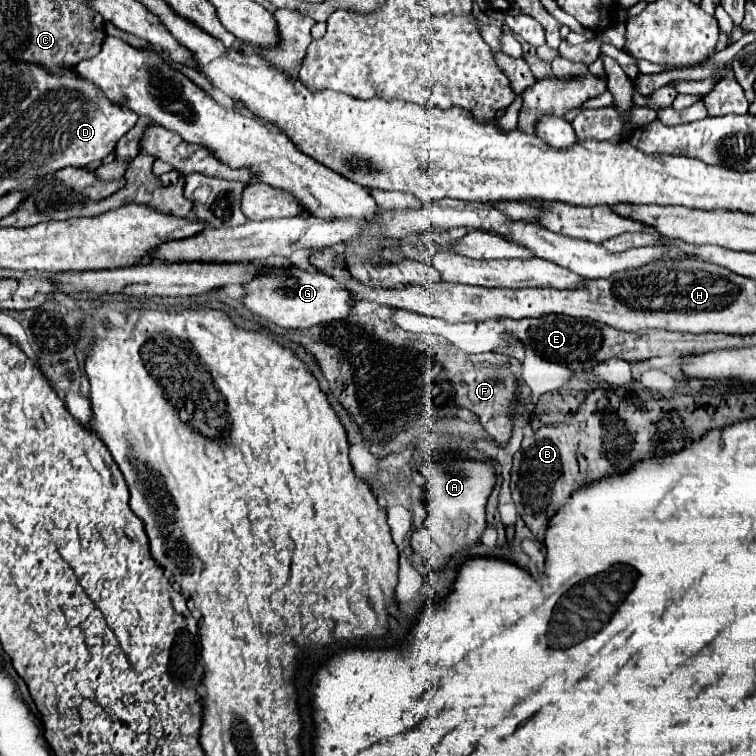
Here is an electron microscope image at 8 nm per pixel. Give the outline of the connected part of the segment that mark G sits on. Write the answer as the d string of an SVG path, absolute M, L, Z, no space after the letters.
M282 268L274 270L274 274L258 276L256 280L246 284L246 296L242 298L244 306L266 320L282 328L310 328L322 322L344 320L350 316L354 306L352 292L338 284L332 276L322 272L306 272L300 268Z

